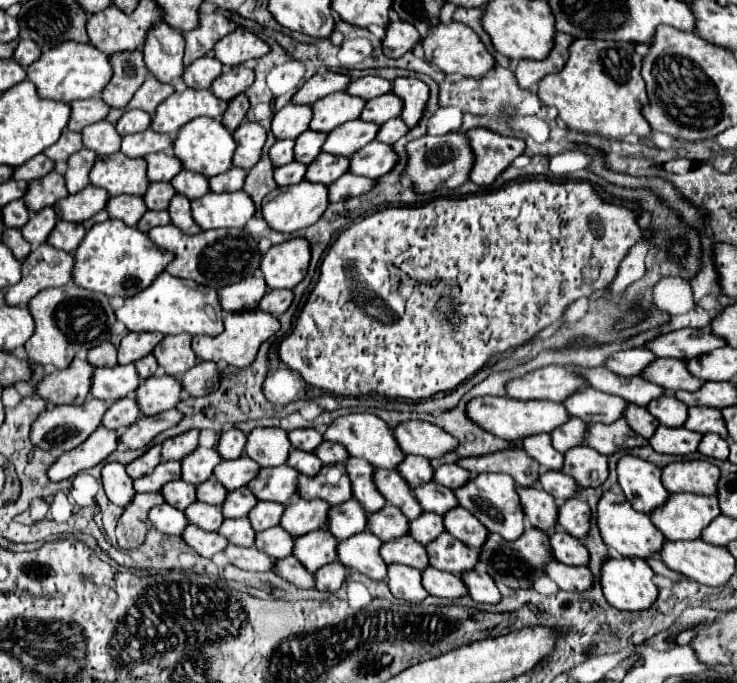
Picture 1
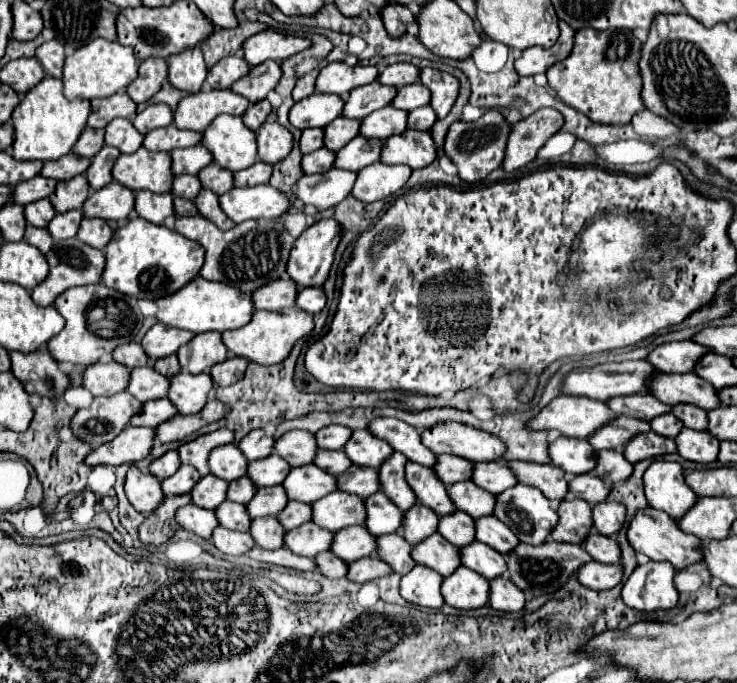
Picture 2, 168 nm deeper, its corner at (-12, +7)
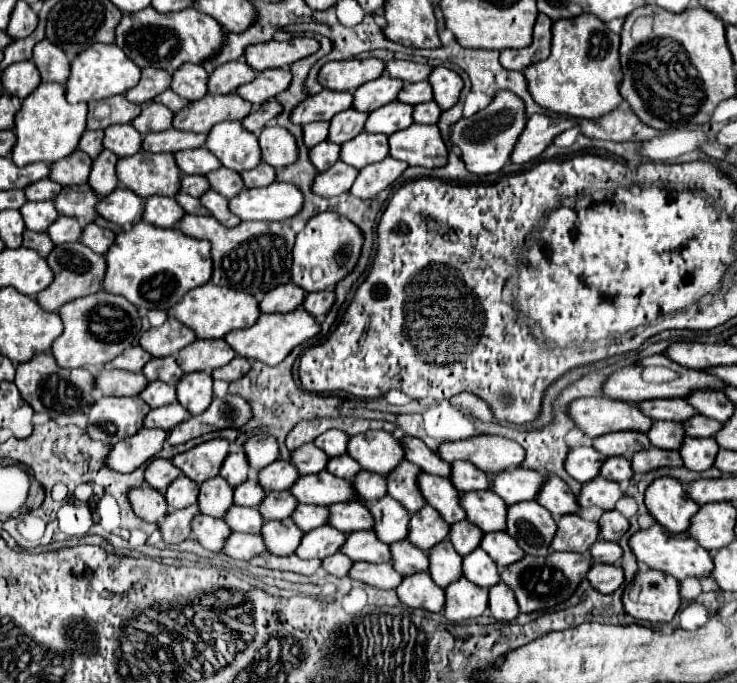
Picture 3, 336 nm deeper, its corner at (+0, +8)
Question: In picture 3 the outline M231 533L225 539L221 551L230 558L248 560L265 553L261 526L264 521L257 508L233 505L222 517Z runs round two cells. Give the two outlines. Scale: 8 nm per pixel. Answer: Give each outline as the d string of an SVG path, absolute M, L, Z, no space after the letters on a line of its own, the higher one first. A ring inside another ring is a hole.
M233 505L225 511L222 517L231 532L261 535L264 521L257 508Z
M231 532L221 551L230 558L250 561L253 556L265 553L264 539L261 535Z

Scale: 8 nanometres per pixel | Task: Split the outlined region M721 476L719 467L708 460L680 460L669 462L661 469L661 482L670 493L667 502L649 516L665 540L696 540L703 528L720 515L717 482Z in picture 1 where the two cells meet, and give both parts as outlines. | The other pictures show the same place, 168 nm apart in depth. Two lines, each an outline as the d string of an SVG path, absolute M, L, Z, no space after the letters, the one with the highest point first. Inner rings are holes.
M700 459L669 462L661 469L661 482L672 494L715 495L720 476L718 466Z
M670 493L667 502L649 516L665 540L696 540L703 528L720 515L718 497Z

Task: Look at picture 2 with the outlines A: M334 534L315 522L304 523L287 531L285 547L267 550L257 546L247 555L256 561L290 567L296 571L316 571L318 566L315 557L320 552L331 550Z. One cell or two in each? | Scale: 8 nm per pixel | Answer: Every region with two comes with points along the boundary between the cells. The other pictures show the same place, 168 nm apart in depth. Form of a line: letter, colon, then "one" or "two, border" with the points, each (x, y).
A: two, border (285, 547), (301, 556), (314, 558)

